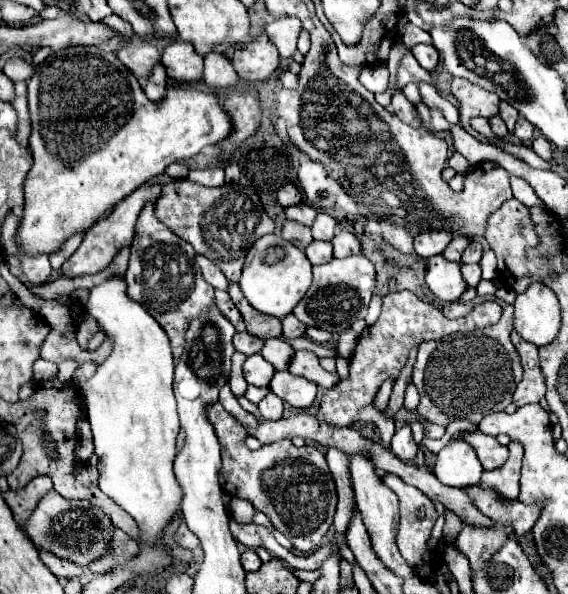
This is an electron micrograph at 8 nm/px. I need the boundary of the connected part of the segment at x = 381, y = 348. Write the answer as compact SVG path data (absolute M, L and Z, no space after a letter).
M408 290L386 294L380 318L376 320L376 324L368 326L360 334L356 342L356 350L348 360L350 362L348 380L340 380L336 386L324 392L320 400L318 420L336 428L356 426L360 422L360 410L372 404L380 386L386 380L396 380L400 376L400 370L408 362L408 354L412 348L416 348L422 342L438 340L454 332L472 332L478 328L486 328L486 326L496 324L498 320L500 320L500 306L496 302L480 302L474 306L474 310L466 318L448 320L438 308L422 302L416 294Z

